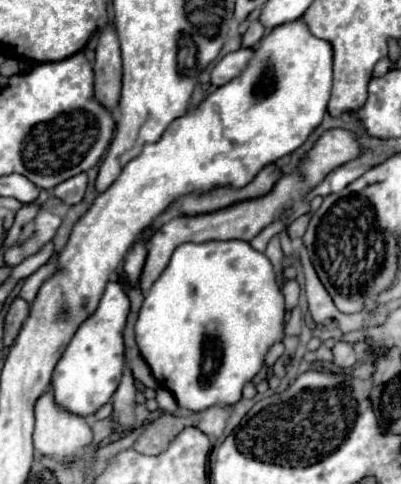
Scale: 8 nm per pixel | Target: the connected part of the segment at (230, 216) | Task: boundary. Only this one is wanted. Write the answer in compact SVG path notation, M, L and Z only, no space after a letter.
M327 130L317 144L309 150L309 154L303 158L299 170L295 174L283 176L271 194L267 194L265 198L259 200L249 200L249 202L241 202L241 204L233 204L229 208L211 212L211 214L201 214L201 216L175 216L171 222L163 224L147 242L147 260L143 264L143 272L139 276L139 288L145 294L151 284L161 276L161 272L167 268L171 254L175 252L175 248L179 244L185 242L211 242L211 240L253 240L279 212L283 212L285 208L293 206L301 196L305 196L307 192L311 192L333 168L353 160L359 154L359 142L355 140L355 136L351 132L345 130Z

